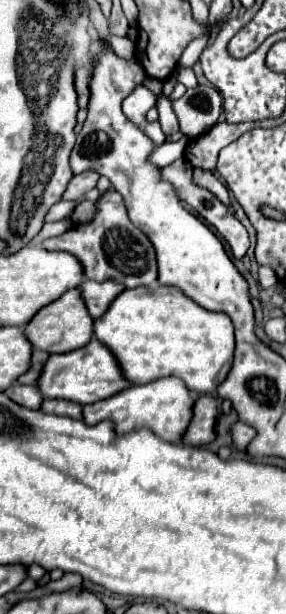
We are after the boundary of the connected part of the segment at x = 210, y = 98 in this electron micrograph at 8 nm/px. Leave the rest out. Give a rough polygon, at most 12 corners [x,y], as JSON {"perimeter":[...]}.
{"perimeter":[[212,86],[186,90],[172,106],[180,132],[196,138],[216,124],[222,98]]}

